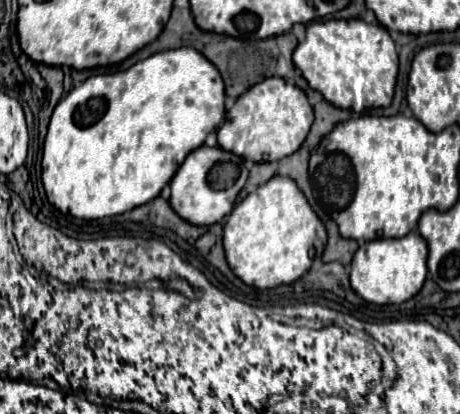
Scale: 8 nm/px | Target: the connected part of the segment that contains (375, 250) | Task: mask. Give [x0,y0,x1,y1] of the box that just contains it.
[351,232,427,304]

